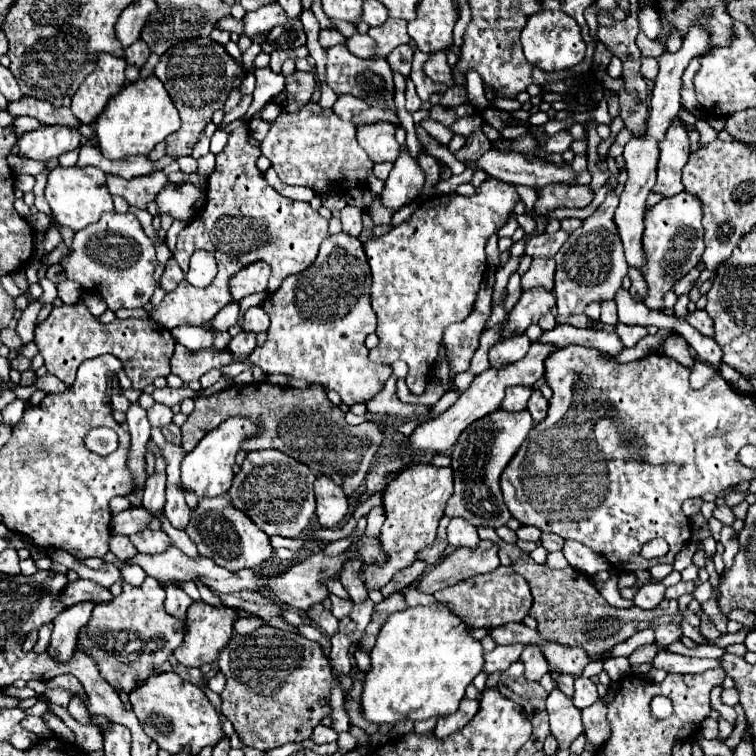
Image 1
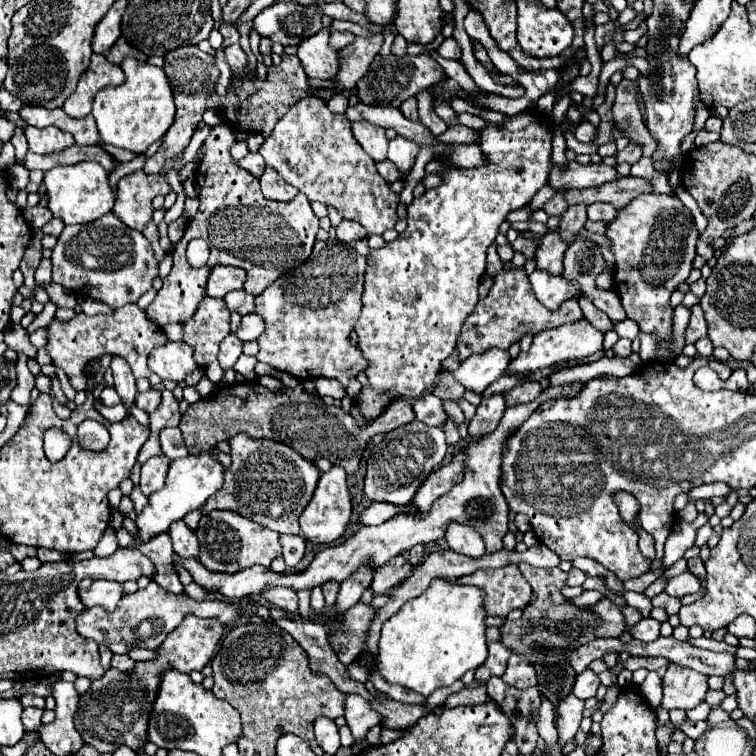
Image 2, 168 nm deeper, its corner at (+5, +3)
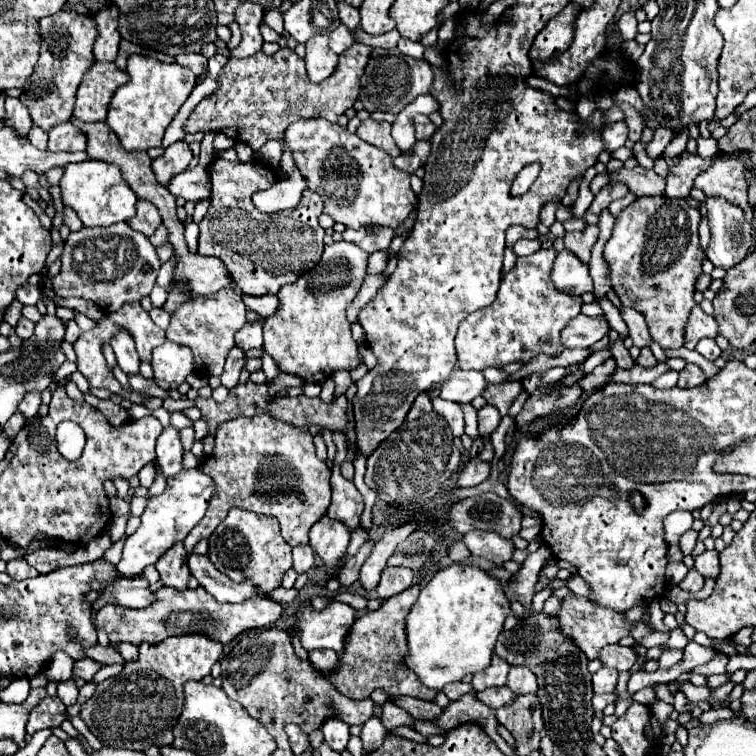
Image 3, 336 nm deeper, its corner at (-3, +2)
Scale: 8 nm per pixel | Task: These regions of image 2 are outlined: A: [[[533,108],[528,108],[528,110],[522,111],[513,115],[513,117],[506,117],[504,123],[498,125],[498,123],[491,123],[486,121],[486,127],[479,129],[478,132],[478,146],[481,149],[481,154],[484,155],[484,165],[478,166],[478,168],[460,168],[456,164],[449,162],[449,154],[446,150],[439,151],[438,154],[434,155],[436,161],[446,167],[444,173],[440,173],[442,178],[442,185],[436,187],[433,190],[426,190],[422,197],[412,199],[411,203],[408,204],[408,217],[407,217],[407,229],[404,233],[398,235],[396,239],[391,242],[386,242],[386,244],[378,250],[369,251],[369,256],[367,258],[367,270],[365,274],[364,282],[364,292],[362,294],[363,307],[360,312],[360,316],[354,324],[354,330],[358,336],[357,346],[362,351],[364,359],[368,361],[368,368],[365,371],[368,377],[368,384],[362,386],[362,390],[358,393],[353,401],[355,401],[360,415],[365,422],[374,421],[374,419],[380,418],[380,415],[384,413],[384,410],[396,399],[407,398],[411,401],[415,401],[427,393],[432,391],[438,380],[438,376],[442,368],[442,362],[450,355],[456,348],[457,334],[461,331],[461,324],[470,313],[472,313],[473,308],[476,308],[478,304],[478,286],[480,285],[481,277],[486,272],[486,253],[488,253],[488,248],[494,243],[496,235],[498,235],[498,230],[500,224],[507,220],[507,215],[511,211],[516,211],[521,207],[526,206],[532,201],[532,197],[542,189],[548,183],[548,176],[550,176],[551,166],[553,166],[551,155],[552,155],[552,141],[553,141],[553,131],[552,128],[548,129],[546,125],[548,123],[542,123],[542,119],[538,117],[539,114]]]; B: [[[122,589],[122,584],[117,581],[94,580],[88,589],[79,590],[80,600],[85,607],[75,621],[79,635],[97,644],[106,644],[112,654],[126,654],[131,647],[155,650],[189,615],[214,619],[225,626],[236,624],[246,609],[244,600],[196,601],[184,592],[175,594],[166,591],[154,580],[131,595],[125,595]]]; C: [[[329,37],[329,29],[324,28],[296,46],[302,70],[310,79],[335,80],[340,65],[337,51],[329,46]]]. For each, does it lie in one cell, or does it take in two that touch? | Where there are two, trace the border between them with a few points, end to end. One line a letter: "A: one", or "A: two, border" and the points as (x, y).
A: one
B: two, border (124, 594), (114, 610), (108, 611), (98, 605), (85, 608)
C: one

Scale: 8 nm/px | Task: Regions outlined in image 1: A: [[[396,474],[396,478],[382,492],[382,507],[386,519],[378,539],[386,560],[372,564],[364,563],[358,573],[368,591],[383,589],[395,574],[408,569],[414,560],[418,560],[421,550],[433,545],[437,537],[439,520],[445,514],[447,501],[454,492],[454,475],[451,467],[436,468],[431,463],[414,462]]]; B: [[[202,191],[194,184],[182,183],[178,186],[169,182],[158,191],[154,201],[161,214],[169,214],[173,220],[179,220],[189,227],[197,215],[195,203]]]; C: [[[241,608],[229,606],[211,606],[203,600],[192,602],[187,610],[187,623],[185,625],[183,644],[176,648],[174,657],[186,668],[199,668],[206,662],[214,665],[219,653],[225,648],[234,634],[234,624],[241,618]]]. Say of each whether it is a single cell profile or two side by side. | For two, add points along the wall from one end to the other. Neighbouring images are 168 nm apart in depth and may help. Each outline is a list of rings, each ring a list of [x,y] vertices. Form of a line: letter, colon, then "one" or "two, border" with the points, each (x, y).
A: one
B: one
C: one

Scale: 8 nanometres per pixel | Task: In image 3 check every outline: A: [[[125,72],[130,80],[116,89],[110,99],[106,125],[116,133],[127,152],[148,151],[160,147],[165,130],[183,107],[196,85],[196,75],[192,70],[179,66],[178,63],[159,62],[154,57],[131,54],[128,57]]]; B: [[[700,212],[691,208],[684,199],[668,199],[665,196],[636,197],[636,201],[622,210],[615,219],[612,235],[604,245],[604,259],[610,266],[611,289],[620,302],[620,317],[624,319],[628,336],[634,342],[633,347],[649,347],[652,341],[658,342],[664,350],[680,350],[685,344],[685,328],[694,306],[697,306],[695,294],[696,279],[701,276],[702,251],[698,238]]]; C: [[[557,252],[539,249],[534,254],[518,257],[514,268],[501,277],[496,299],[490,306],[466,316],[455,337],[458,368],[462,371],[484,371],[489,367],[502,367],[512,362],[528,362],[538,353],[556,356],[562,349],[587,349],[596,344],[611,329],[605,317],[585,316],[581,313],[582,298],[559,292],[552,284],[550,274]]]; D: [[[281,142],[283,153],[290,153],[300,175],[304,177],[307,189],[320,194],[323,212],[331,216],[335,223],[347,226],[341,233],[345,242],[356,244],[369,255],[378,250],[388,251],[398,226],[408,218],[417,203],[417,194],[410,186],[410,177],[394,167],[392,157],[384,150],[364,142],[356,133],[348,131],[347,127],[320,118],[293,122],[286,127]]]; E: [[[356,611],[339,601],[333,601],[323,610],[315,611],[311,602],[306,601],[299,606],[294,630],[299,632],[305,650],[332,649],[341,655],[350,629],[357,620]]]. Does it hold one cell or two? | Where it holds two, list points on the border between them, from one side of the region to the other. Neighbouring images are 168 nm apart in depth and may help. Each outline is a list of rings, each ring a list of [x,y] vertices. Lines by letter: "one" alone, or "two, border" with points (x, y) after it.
A: one
B: two, border (623, 305), (633, 307), (643, 316), (651, 341)
C: two, border (581, 313), (560, 331), (559, 341), (563, 348)
D: two, border (347, 228), (355, 229), (360, 226), (380, 225), (388, 227), (394, 233)
E: one

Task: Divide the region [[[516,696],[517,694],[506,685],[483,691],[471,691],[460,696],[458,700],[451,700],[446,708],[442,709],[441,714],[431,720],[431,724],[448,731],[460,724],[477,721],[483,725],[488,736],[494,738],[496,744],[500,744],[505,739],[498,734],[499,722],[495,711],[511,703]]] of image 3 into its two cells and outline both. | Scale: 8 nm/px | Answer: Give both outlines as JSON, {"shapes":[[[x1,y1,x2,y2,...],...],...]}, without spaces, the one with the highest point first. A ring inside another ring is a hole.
{"shapes":[[[507,686,491,687,483,691,475,691,477,700,480,700,484,705,489,706,494,711,504,705,511,703,517,696]],[[475,691,460,696,458,700,451,700,446,708,442,709,441,714,431,720,431,724,448,731,460,724,473,721,483,725,485,732,488,732,488,736,496,740,496,744,504,742,505,739,498,734,499,722,495,711,477,700]]]}

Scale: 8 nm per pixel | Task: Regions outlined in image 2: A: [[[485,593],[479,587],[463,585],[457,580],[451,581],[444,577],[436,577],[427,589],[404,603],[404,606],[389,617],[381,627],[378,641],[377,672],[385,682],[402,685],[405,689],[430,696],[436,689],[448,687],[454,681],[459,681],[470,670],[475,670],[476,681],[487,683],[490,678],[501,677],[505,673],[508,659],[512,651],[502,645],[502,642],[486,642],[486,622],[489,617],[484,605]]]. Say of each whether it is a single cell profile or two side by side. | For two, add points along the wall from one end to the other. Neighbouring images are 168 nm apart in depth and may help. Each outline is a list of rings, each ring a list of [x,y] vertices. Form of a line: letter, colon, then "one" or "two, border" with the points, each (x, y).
A: two, border (487, 643), (485, 660), (474, 669)

